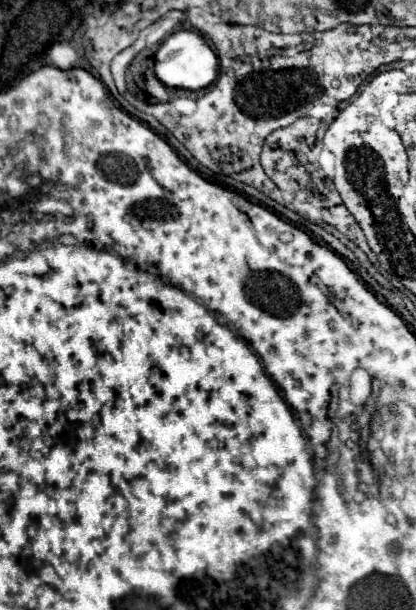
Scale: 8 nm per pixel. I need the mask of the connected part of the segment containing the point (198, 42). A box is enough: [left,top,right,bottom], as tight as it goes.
[154,31,218,91]

